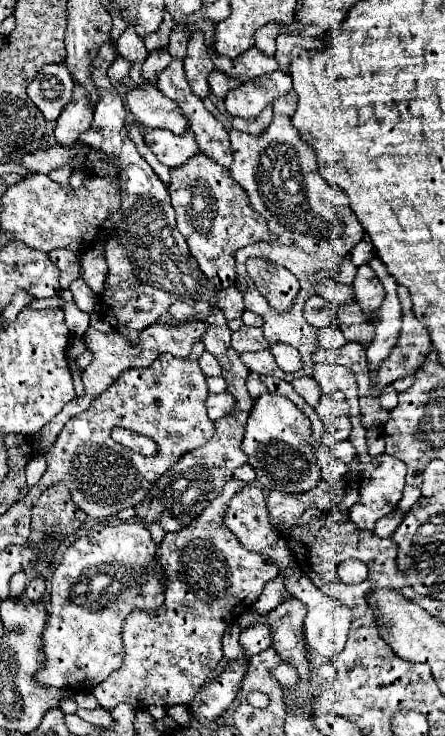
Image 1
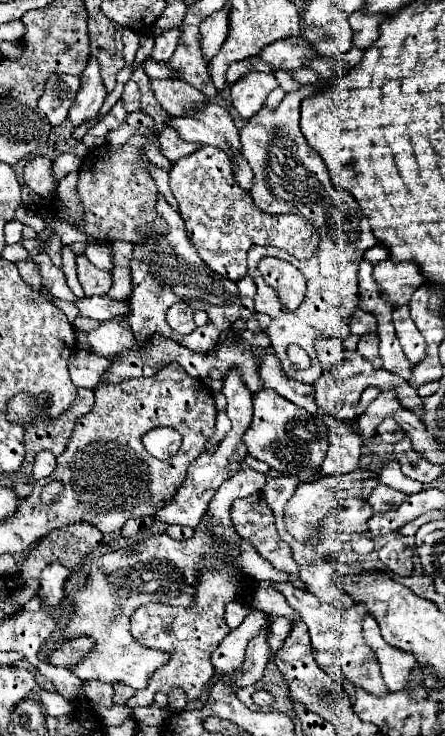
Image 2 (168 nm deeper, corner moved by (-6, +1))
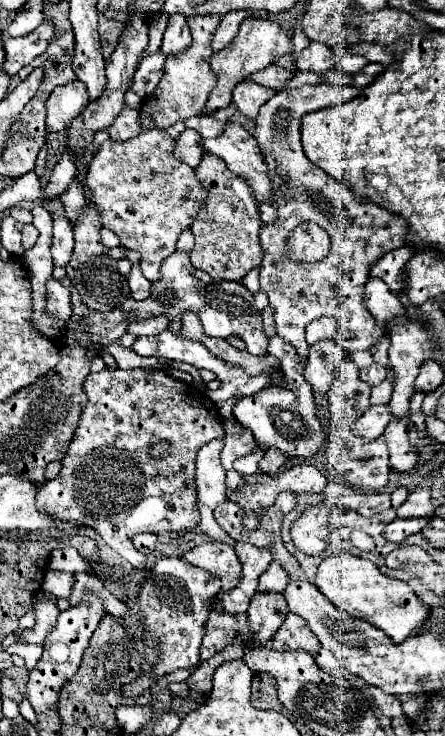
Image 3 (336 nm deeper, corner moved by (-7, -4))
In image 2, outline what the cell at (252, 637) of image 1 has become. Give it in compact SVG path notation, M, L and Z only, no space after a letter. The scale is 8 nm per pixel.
M273 617L269 623L269 645L275 651L283 647L283 641L289 637L293 629L293 621L289 617Z

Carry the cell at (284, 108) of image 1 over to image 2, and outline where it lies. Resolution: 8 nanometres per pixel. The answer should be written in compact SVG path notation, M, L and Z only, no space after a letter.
M277 70L274 72L277 82L281 87L283 87L286 93L296 91L300 87L300 84L292 79L291 74L291 70Z

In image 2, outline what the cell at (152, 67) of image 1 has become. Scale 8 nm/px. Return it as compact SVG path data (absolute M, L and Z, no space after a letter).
M173 27L173 29L163 31L163 33L155 39L155 49L153 49L151 57L157 59L157 61L167 61L167 59L173 55L173 51L175 51L175 47L177 47L177 43L179 43L179 37L181 37L179 27Z

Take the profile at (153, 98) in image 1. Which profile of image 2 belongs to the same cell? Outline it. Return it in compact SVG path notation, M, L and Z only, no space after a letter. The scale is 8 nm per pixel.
M207 103L199 115L185 115L185 117L173 117L169 121L171 127L175 127L185 141L195 141L201 145L215 145L223 149L229 157L233 149L241 153L241 141L239 131L229 115L227 109L215 103Z

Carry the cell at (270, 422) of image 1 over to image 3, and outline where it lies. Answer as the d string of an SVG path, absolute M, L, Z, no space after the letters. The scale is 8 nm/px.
M302 382L296 384L296 392L288 388L288 384L284 388L274 384L252 396L240 398L234 406L234 418L244 428L252 430L256 446L262 452L270 448L278 448L282 454L288 456L290 462L296 458L312 458L326 444L326 434L316 416L316 404L310 384L302 384Z

